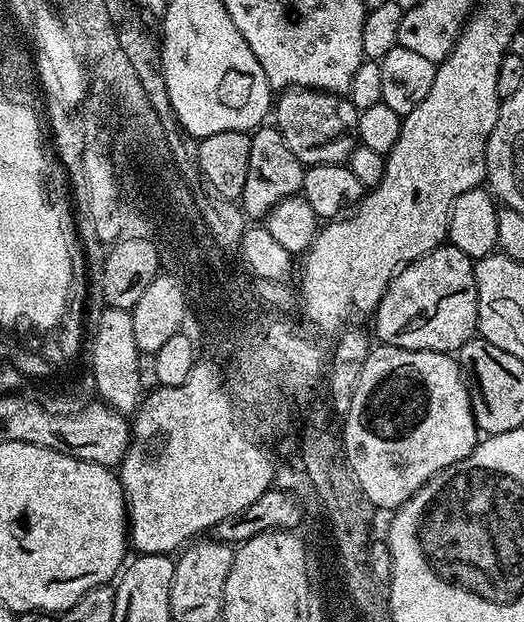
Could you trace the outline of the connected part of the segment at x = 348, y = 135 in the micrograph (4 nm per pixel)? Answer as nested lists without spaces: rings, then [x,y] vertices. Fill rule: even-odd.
[[[291,86],[277,95],[272,106],[272,122],[278,127],[284,144],[288,144],[292,156],[302,162],[303,167],[320,164],[342,164],[347,161],[355,148],[358,136],[358,116],[360,111],[350,103],[349,97],[341,94],[330,94],[327,90],[312,90],[304,86]]]

